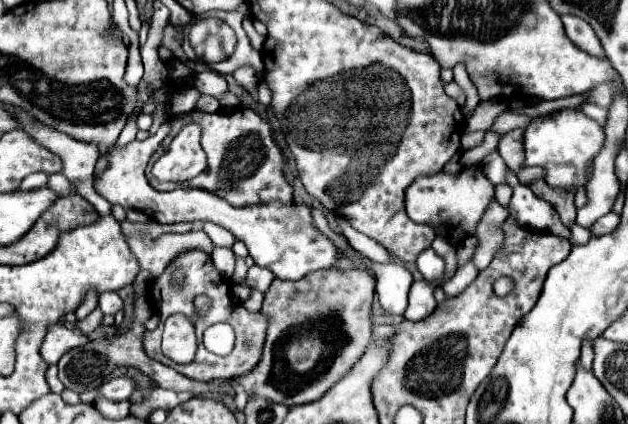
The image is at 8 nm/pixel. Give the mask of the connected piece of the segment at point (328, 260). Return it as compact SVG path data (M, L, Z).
M163 123L155 135L149 135L145 141L133 141L127 147L111 147L107 159L107 169L95 179L95 189L109 203L119 203L121 207L131 207L143 211L151 219L159 223L181 223L181 221L211 221L231 231L235 239L243 241L253 257L255 265L267 267L279 279L297 281L311 271L329 269L337 263L339 251L335 245L319 233L313 223L311 209L307 205L283 205L283 203L267 203L267 205L251 205L251 207L231 207L225 199L215 193L203 189L175 189L169 193L155 191L145 179L147 159L155 153L157 145L169 133L169 123Z

